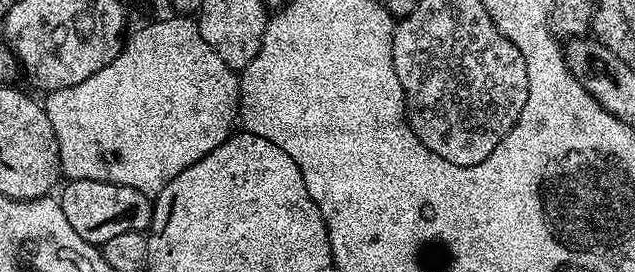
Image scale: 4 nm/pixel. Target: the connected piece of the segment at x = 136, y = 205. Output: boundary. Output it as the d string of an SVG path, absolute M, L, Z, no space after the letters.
M69 180L60 190L59 201L63 216L67 216L71 228L75 228L83 240L94 244L112 240L123 232L148 231L153 219L153 202L143 196L143 192L123 184L111 184L103 180Z

